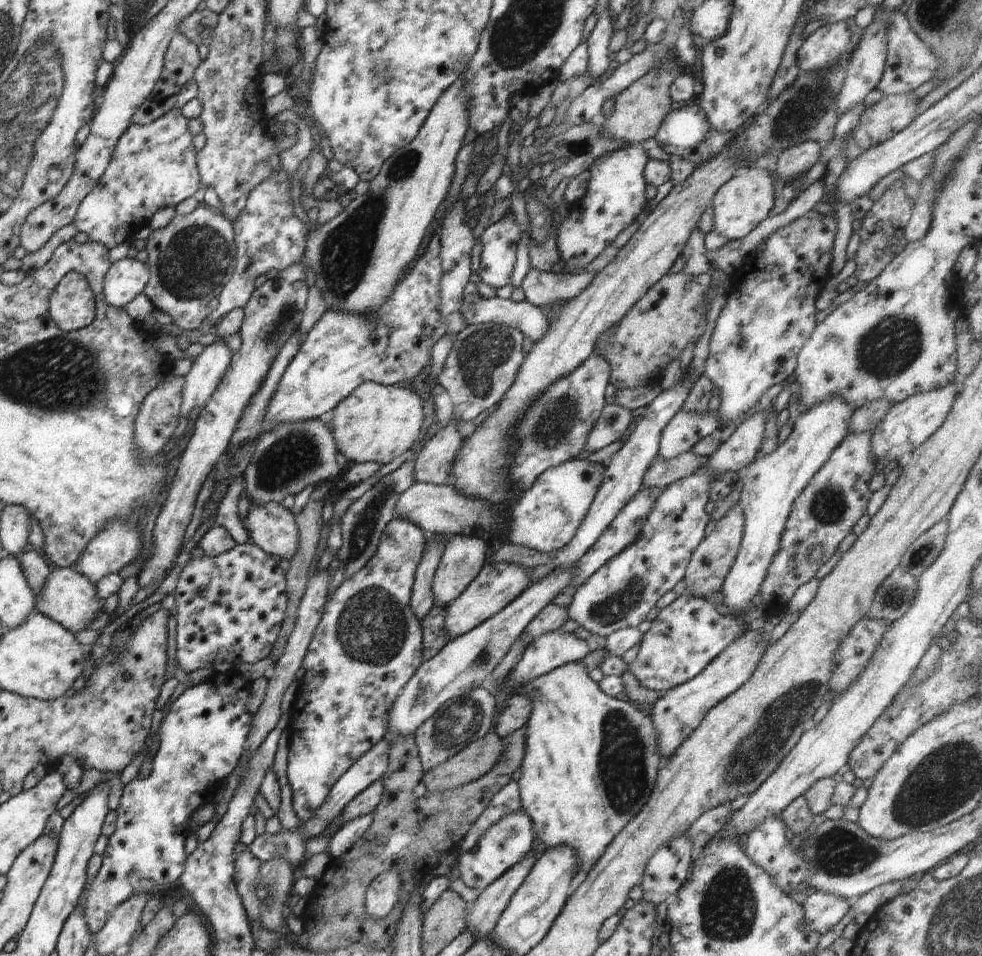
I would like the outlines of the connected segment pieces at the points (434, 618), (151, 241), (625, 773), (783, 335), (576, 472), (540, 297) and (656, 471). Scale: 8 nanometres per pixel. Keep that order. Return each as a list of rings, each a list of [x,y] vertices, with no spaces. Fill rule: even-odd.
[[[433,605],[426,616],[423,616],[421,625],[424,627],[423,658],[434,658],[439,650],[448,641],[445,631],[447,608]]]
[[[206,202],[188,214],[174,215],[170,222],[149,234],[145,246],[149,281],[143,293],[157,310],[172,317],[174,325],[196,330],[211,313],[209,302],[219,296],[236,268],[234,235],[231,222]]]
[[[572,661],[545,675],[525,682],[525,685],[514,685],[512,695],[524,695],[528,697],[531,704],[531,713],[528,722],[525,724],[525,755],[521,766],[521,778],[517,782],[519,786],[521,808],[531,818],[533,822],[534,833],[547,848],[554,848],[556,845],[570,845],[576,849],[579,856],[579,871],[587,866],[591,868],[597,863],[597,860],[604,854],[606,847],[613,841],[613,838],[643,809],[648,802],[648,797],[655,787],[657,772],[662,764],[661,754],[657,745],[657,734],[655,733],[654,723],[648,710],[637,707],[632,702],[616,699],[606,695],[598,683],[592,680],[588,675],[589,671],[580,661]]]
[[[813,208],[803,216],[786,224],[784,227],[771,234],[762,245],[759,245],[756,249],[752,250],[745,256],[741,266],[737,271],[733,272],[733,275],[731,275],[732,281],[730,290],[728,291],[727,301],[716,321],[714,332],[712,332],[709,343],[709,354],[704,366],[704,375],[706,375],[715,386],[720,388],[722,404],[719,409],[716,410],[716,413],[718,413],[721,418],[720,430],[729,425],[737,424],[737,419],[743,416],[744,413],[748,412],[748,410],[758,402],[765,390],[768,390],[768,388],[774,386],[774,384],[778,384],[778,382],[786,380],[786,378],[795,371],[798,353],[806,342],[808,342],[811,334],[814,332],[815,326],[817,325],[814,315],[819,308],[817,308],[815,304],[829,275],[830,265],[832,264],[832,246],[834,246],[834,240],[836,240],[836,227],[837,221],[834,217],[831,217],[830,215],[821,215]]]
[[[572,459],[545,470],[516,502],[510,503],[505,530],[510,543],[549,553],[565,547],[584,520],[599,486],[605,466],[586,459]]]
[[[531,268],[521,287],[525,299],[538,308],[556,299],[571,299],[580,294],[595,277],[595,272],[552,273]]]
[[[685,452],[676,458],[665,459],[659,454],[651,460],[642,477],[644,489],[664,489],[678,479],[690,476],[707,465],[707,457]]]

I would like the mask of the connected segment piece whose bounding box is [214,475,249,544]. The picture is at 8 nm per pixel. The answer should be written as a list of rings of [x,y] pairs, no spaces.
[[[243,475],[235,476],[230,482],[226,495],[217,504],[214,524],[225,528],[237,544],[246,544],[249,541],[248,531],[238,515],[238,500],[246,482]]]

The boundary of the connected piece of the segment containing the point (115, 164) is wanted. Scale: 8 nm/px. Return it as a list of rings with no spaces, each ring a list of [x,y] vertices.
[[[175,106],[150,124],[131,124],[126,129],[116,143],[108,168],[78,207],[73,222],[79,232],[110,250],[133,238],[158,209],[175,208],[196,194],[202,182],[188,121]]]

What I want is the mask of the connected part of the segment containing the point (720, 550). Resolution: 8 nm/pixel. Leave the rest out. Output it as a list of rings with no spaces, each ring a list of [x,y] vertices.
[[[738,502],[720,520],[716,521],[715,528],[710,532],[710,535],[703,538],[692,553],[683,578],[688,594],[704,598],[705,595],[718,592],[722,588],[724,579],[734,564],[737,550],[740,548],[744,527],[745,514],[742,505]]]

